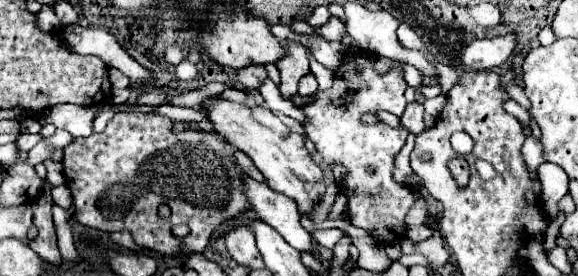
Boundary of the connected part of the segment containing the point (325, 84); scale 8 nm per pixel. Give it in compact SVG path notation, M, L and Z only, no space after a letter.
M307 48L310 71L318 82L318 91L324 91L332 87L334 73L324 66L320 65L313 57L311 51Z

